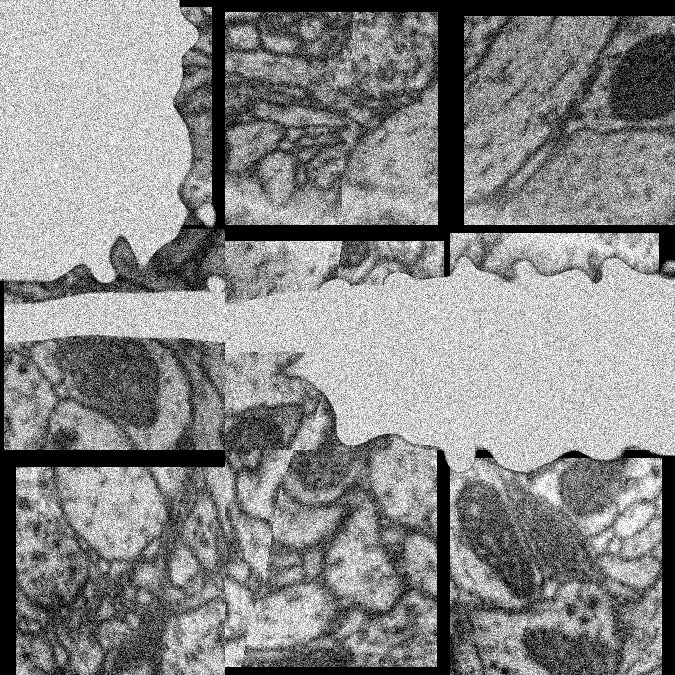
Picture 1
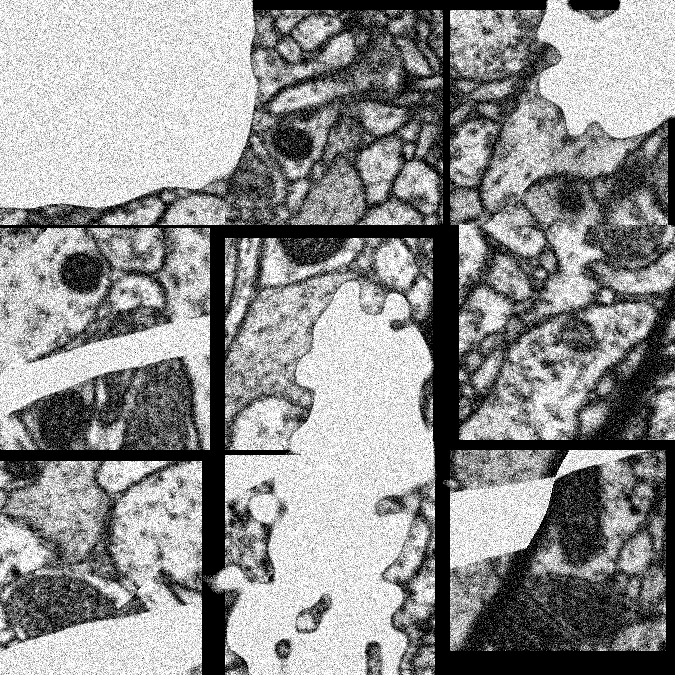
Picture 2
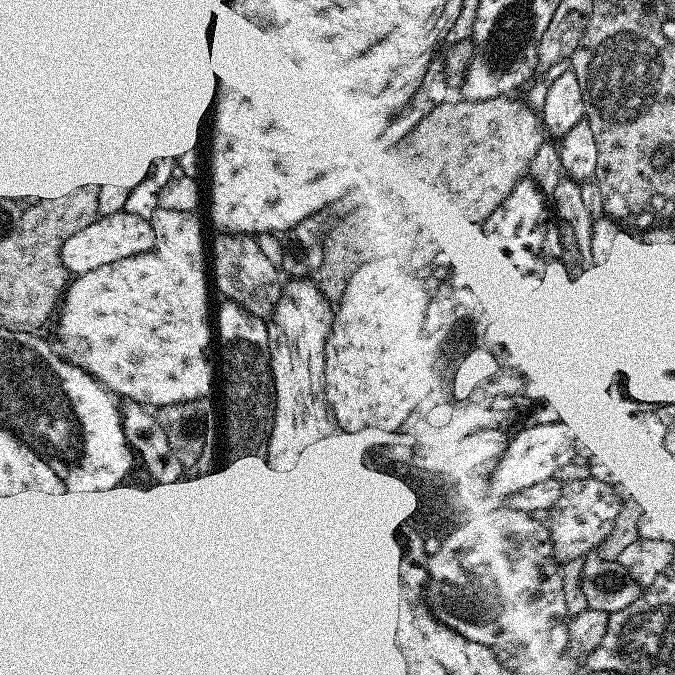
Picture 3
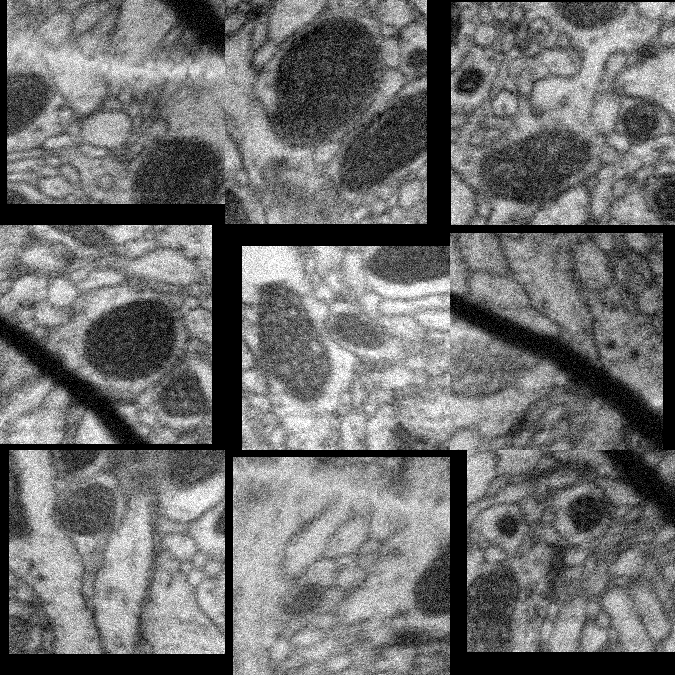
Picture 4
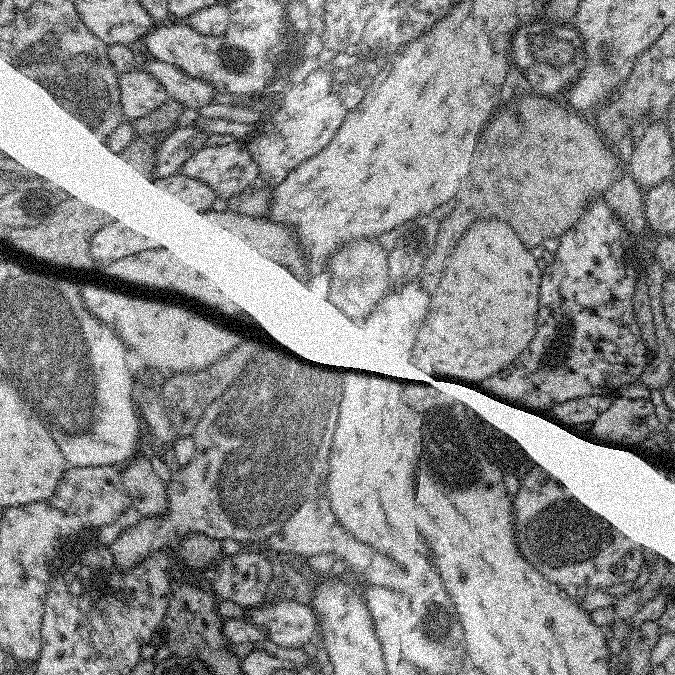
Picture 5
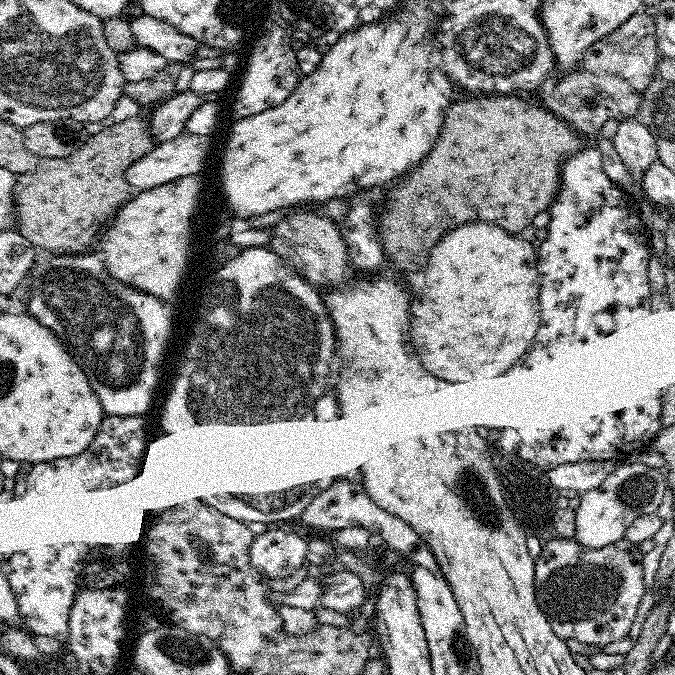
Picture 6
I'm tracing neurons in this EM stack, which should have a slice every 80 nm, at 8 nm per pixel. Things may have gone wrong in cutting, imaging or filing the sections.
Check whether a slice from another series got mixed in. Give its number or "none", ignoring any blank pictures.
4

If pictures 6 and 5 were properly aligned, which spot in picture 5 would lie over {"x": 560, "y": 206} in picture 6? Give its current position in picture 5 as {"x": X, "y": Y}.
{"x": 567, "y": 235}

